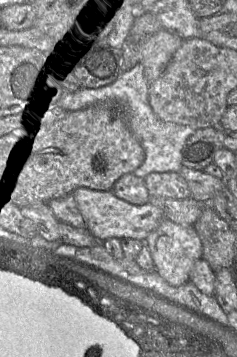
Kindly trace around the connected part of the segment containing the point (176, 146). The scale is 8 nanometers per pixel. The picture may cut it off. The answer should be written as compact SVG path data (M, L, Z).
M139 62L132 69L122 72L117 80L110 85L96 89L84 88L78 93L66 93L59 109L60 112L71 112L84 109L97 103L118 103L126 110L128 115L128 126L145 152L144 162L133 172L133 174L144 179L152 172L180 172L183 166L182 150L188 138L196 130L187 125L167 123L160 120L149 104L148 88L149 82L144 76L144 66Z

